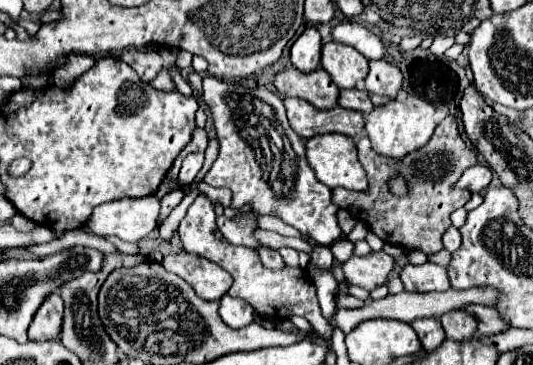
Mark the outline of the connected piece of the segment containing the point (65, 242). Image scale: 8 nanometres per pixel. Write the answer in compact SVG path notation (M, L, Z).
M81 229L67 231L65 235L58 240L53 240L45 244L33 245L26 250L36 257L46 257L76 245L95 248L106 255L118 252L115 246L104 237L97 236L93 233L85 233Z

